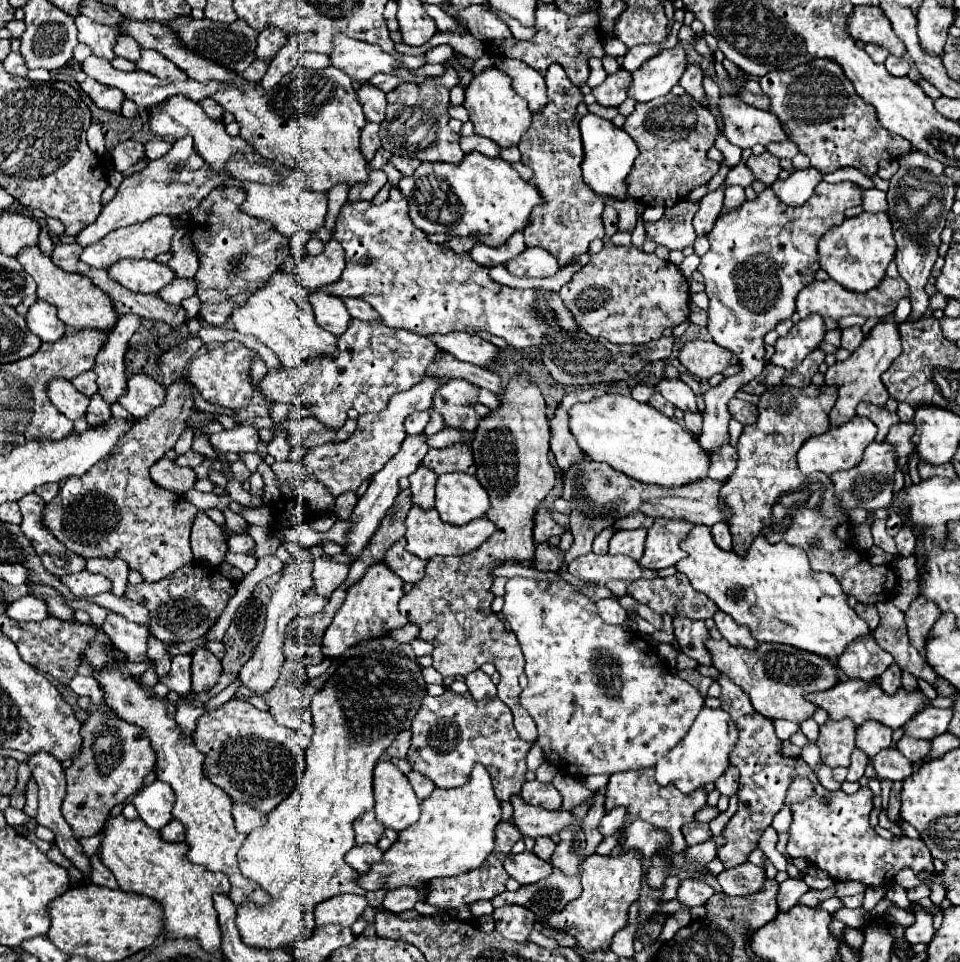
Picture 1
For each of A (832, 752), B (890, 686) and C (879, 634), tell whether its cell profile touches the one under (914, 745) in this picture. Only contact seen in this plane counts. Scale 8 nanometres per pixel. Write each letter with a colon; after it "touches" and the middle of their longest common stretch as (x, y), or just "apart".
A: apart
B: apart
C: apart

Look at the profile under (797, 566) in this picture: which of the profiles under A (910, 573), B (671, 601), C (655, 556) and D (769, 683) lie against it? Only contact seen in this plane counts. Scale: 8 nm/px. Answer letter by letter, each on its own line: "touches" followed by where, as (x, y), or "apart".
A: apart
B: touches (699, 591)
C: touches (682, 548)
D: touches (801, 650)

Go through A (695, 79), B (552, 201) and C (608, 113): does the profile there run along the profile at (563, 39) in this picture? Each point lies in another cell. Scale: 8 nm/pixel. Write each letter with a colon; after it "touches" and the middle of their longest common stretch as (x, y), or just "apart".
A: apart
B: touches (563, 70)
C: apart

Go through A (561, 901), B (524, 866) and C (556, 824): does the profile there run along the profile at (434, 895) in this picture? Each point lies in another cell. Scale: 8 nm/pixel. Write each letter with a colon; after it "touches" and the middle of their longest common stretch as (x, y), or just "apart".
A: touches (498, 894)
B: touches (504, 866)
C: touches (516, 829)

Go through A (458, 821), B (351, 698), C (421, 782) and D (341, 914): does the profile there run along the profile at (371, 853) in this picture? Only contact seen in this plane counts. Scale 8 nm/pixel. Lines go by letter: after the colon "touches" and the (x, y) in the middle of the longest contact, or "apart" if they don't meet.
A: touches (371, 864)
B: touches (347, 862)
C: apart
D: apart

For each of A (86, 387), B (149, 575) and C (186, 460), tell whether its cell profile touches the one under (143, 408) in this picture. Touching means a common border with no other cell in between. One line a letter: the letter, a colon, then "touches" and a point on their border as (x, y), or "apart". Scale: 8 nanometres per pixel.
A: apart
B: touches (156, 408)
C: apart

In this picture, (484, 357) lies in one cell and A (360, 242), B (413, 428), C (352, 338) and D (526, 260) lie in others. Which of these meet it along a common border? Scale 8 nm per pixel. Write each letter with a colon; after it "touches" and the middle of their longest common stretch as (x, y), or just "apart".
A: touches (451, 332)
B: apart
C: touches (434, 343)
D: apart

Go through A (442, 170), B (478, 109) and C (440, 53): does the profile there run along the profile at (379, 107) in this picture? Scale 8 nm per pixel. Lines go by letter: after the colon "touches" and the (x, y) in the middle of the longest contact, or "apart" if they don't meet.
A: apart
B: apart
C: apart

